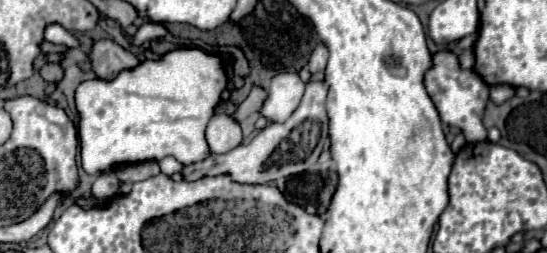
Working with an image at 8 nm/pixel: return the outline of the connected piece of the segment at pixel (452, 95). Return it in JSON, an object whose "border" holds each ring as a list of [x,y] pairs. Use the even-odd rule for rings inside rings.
{"border":[[[442,49],[432,55],[432,67],[424,75],[424,87],[434,105],[438,105],[438,113],[444,125],[462,129],[468,143],[486,141],[486,129],[482,125],[482,117],[490,101],[490,87],[474,69],[460,67],[460,55],[456,51]]]}

